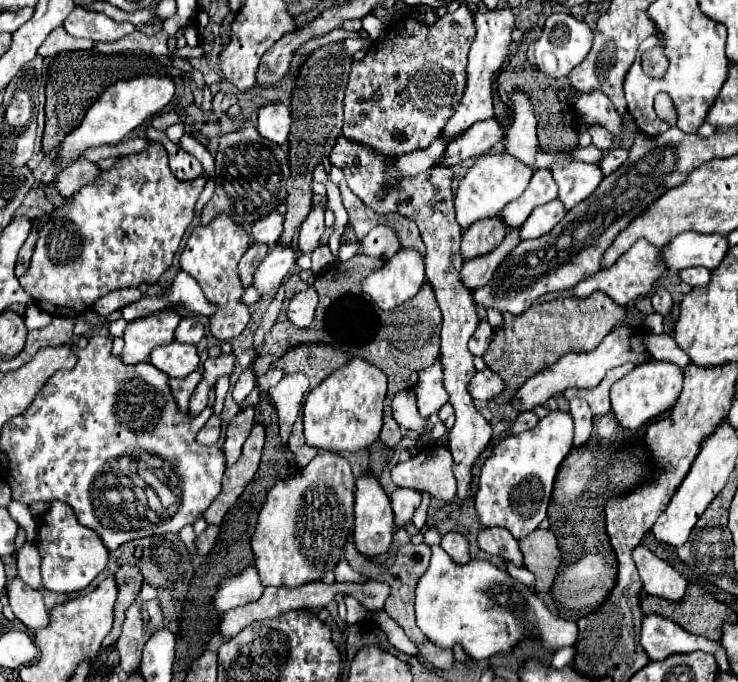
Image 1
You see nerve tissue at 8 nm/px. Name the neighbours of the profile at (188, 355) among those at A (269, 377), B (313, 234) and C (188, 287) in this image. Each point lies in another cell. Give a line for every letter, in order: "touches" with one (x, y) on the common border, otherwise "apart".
A: apart
B: apart
C: apart

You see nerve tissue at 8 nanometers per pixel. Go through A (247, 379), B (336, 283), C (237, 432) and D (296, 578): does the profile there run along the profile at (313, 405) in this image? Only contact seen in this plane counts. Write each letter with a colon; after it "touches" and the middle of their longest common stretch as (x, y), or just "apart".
A: apart
B: touches (371, 364)
C: apart
D: touches (328, 451)

